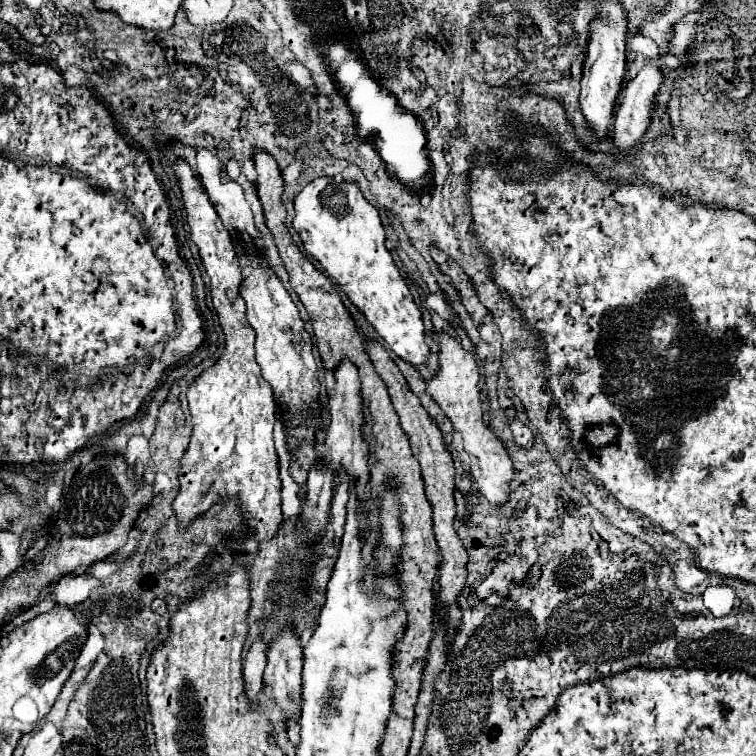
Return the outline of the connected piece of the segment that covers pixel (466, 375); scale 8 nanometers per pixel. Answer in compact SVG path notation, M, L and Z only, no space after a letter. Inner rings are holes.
M437 333L441 337L441 351L439 351L439 373L427 383L427 393L435 399L435 403L443 409L443 413L451 419L453 429L463 437L463 449L469 455L469 473L479 489L479 493L491 505L503 505L509 501L511 493L511 479L513 479L513 463L503 441L489 429L483 407L481 407L481 393L479 393L479 367L475 357L467 353L459 341L449 337L447 333Z

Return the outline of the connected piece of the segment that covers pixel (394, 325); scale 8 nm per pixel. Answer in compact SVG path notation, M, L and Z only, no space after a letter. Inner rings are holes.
M333 177L311 181L295 197L293 229L299 233L305 251L319 261L323 271L365 315L391 351L415 367L425 365L429 359L429 345L425 343L421 311L385 247L379 211L361 195L359 187Z

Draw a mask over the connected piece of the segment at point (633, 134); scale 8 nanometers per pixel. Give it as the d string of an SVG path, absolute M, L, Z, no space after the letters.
M663 57L653 59L643 71L639 71L639 75L619 93L619 103L617 103L617 117L615 117L615 131L613 131L613 139L617 149L631 149L633 145L637 145L641 141L641 137L645 135L645 131L649 129L649 121L651 121L651 111L653 111L653 103L655 103L655 95L663 85L663 73L659 69L659 63L663 61Z

